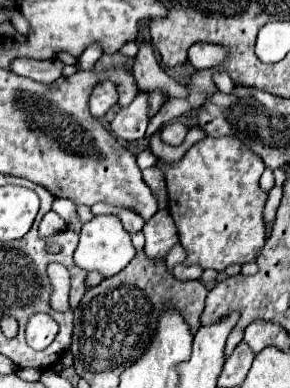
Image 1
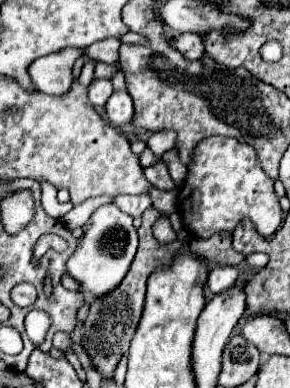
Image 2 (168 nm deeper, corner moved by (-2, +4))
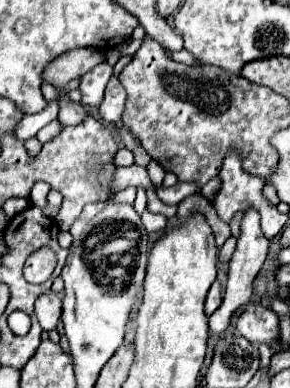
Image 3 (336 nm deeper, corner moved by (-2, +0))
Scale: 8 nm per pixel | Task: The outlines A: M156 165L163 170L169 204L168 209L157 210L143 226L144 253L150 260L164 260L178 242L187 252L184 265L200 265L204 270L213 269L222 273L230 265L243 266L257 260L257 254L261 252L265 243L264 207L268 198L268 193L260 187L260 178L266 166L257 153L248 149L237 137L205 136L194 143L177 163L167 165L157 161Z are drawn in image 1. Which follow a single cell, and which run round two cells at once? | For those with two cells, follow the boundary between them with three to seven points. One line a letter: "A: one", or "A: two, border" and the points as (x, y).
A: two, border (168, 209), (174, 225), (179, 241)

